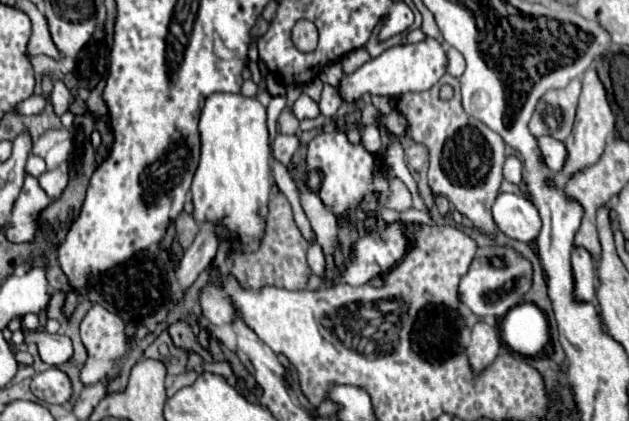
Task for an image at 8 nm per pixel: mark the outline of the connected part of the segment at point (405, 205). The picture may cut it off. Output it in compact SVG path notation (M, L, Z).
M394 178L390 184L390 198L386 202L386 208L392 208L396 212L406 212L412 208L412 196L398 178Z

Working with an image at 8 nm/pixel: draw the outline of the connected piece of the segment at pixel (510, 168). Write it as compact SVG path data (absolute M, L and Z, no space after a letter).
M510 156L506 158L506 164L504 164L504 178L512 184L520 184L522 182L522 164L516 156Z

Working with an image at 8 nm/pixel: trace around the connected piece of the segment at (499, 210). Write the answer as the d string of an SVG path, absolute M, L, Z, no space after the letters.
M498 194L492 216L496 226L512 240L528 244L540 232L540 214L526 196Z

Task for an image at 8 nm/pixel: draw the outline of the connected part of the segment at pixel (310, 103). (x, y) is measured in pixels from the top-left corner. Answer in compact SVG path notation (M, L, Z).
M302 94L298 100L296 100L296 104L294 104L294 116L298 118L298 120L304 120L304 118L316 118L318 114L320 114L320 110L318 110L318 104L308 96L308 94Z

